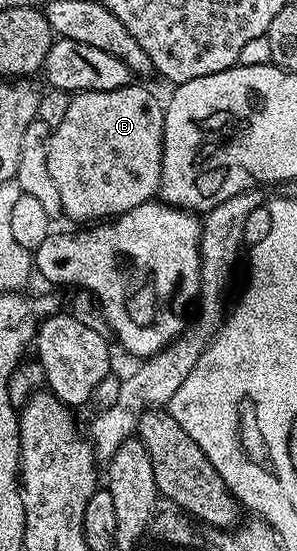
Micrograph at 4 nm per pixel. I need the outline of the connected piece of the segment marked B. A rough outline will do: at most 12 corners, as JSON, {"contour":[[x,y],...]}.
{"contour":[[75,94],[49,132],[62,213],[99,223],[160,192],[164,105]]}

